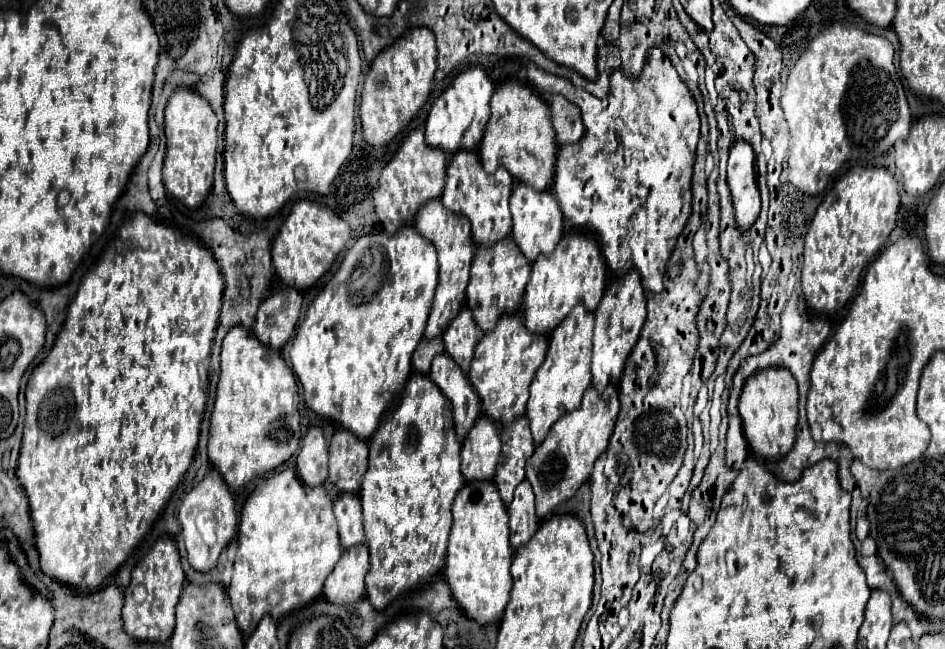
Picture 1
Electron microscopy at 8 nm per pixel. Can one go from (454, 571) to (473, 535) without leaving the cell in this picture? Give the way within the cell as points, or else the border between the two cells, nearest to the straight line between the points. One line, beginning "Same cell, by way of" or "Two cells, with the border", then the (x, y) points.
Same cell, by way of (472, 555)

